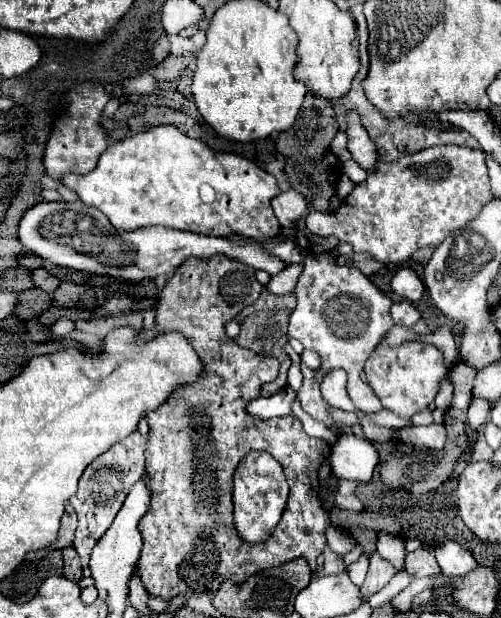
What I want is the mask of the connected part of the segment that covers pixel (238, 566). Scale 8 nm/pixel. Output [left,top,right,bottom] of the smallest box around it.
[136,256,330,598]

